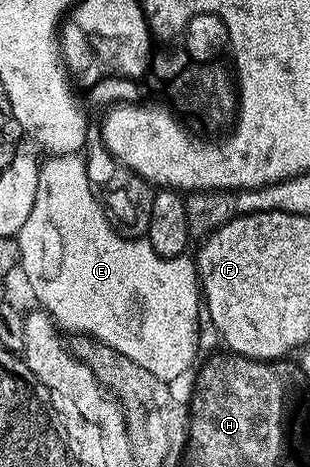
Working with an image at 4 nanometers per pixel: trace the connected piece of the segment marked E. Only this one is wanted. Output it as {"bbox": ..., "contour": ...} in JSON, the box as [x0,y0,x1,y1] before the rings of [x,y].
{"bbox":[16,153,200,383],"contour":[[[78,153],[50,155],[39,164],[36,199],[28,219],[18,229],[16,240],[20,247],[20,273],[26,276],[38,300],[35,302],[54,318],[55,325],[71,329],[74,335],[93,337],[98,344],[128,355],[132,363],[140,363],[156,379],[167,383],[174,383],[177,377],[195,368],[199,360],[200,286],[194,257],[161,257],[145,237],[125,237],[119,233],[98,202],[93,185],[88,183],[86,162]]]}

